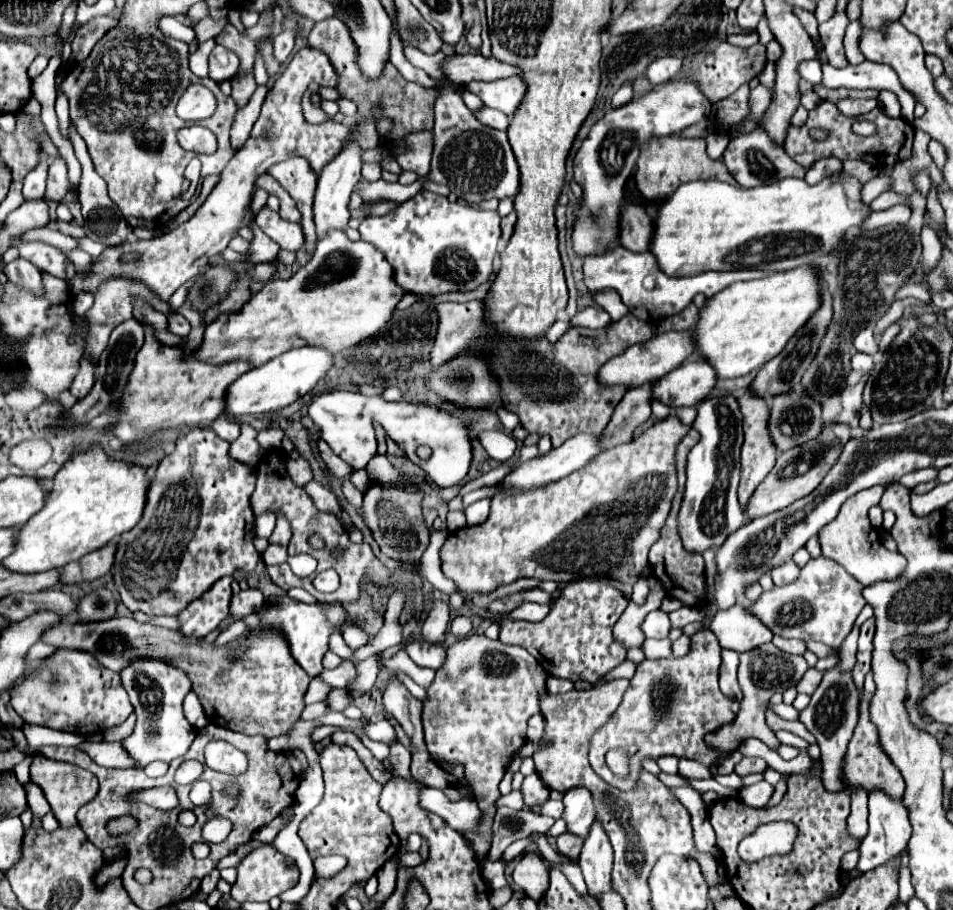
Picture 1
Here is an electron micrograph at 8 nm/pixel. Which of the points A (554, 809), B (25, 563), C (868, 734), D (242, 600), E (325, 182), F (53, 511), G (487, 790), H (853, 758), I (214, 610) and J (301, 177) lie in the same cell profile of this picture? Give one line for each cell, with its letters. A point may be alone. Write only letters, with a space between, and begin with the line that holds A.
A
B F
C H
D
E
G
I
J

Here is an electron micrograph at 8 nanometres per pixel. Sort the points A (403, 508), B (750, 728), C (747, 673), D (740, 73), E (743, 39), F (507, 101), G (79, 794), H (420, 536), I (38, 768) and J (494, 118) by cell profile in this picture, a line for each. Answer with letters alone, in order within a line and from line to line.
A H
B C
D
E
F
G I
J

